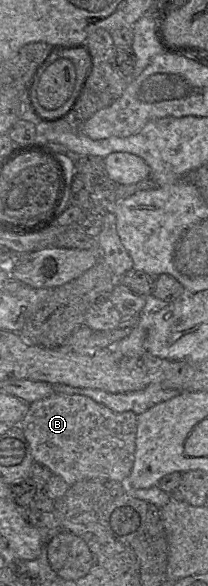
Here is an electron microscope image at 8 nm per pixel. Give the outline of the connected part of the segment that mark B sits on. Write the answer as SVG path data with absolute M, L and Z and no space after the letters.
M54 393L29 404L27 414L19 426L29 442L34 462L47 466L68 485L88 479L110 479L126 483L135 458L137 416L131 411L114 412L84 395Z

